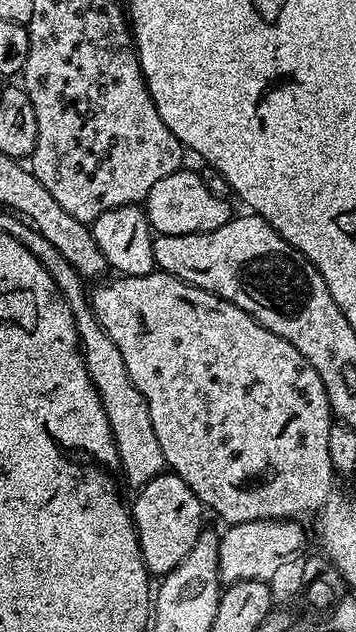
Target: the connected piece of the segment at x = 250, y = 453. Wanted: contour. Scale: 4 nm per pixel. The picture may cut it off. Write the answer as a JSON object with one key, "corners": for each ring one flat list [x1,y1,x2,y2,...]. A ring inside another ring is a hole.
{"corners":[[157,270,143,276,119,275,114,279,118,280,110,280,107,284,100,285,95,292,93,289,89,293,90,308,108,338,116,342,116,350,120,350,120,358,124,358,124,366,128,366,128,378,132,378,136,390,140,390,140,394,144,394,148,402,152,430,156,430,156,442,160,442,160,450,164,450,167,469,198,495,203,506,209,511,211,508,220,519,226,520,227,525,257,520,303,518,309,512,320,511,334,492,336,473,332,460,328,458,328,430,332,423,330,403,326,397,324,382,320,382,320,374,316,374,312,362,308,362,308,358,304,358,304,354,300,354,300,350,296,350,292,342,272,334,272,330,257,324,232,302,222,300,208,290,200,290,187,280]]}

